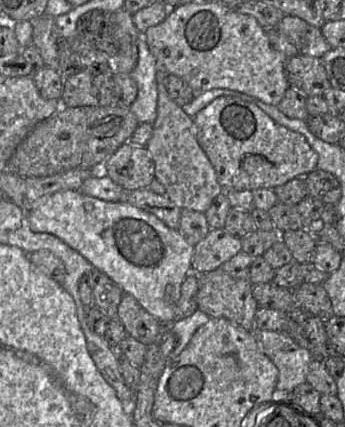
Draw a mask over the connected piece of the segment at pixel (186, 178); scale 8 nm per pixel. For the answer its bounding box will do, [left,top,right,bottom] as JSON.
[146,63,224,213]

